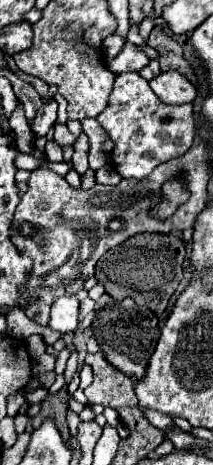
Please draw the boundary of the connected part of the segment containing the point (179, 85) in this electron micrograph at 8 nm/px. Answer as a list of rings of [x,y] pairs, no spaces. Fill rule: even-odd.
[[[173,71],[161,73],[149,85],[155,91],[155,95],[167,105],[193,103],[193,99],[197,97],[197,89],[181,73],[173,73]]]

